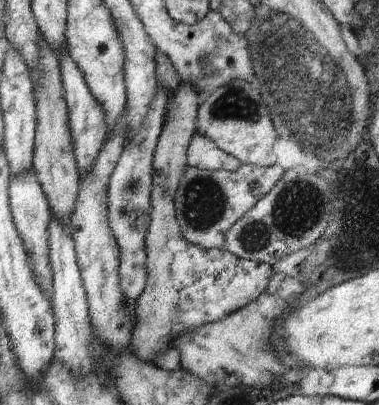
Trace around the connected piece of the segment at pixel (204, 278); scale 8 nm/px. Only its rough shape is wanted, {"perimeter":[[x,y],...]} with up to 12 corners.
{"perimeter":[[181,82],[153,163],[141,361],[265,293],[273,267],[189,243],[176,195],[199,93]]}

